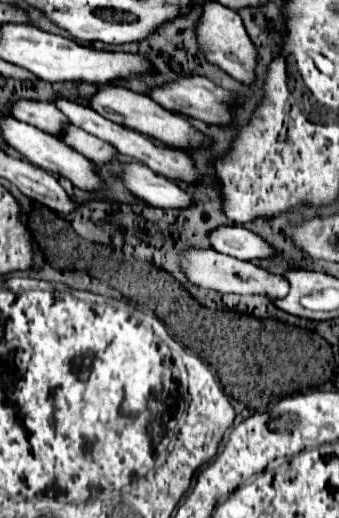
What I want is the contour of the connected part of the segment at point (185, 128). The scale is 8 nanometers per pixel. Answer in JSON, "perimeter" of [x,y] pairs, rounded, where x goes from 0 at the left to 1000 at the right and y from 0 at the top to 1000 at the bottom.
{"perimeter":[[[310,162],[310,166],[292,166],[292,174],[268,185],[251,189],[263,208],[274,208],[280,216],[292,216],[304,228],[327,232],[327,236],[345,236],[357,243],[381,243],[416,259],[434,259],[434,263],[451,263],[463,270],[481,270],[487,278],[499,282],[516,282],[516,286],[558,286],[558,282],[593,282],[599,274],[611,274],[611,266],[581,255],[540,224],[528,220],[510,220],[487,208],[475,208],[469,201],[451,201],[451,193],[428,181],[404,181],[404,178],[386,178],[363,166],[327,166],[327,162]]]}

